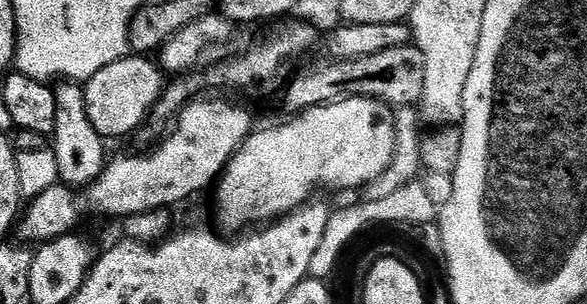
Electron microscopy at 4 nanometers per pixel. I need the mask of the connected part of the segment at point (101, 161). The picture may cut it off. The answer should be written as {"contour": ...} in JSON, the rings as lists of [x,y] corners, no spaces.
{"contour":[[[61,81],[55,87],[55,129],[51,136],[51,150],[58,162],[58,177],[64,186],[84,189],[96,183],[105,170],[107,154],[106,140],[91,125],[87,117],[85,88],[77,81]]]}

